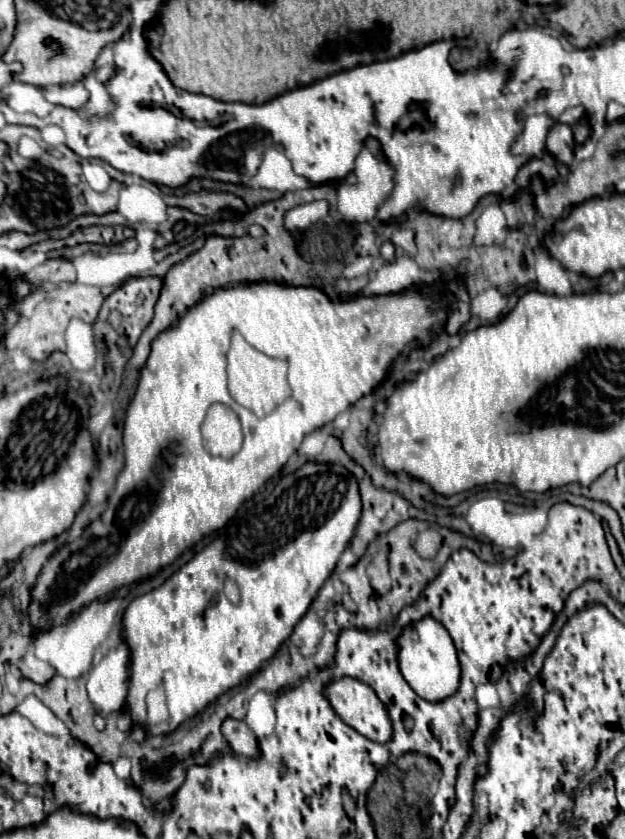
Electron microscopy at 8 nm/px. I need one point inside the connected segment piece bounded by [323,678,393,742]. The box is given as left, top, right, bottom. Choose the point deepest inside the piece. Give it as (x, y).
(355, 703)

